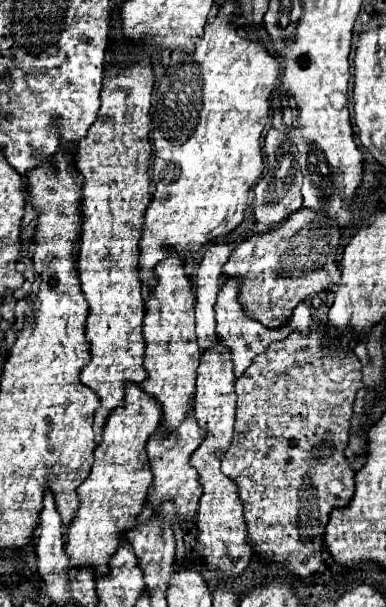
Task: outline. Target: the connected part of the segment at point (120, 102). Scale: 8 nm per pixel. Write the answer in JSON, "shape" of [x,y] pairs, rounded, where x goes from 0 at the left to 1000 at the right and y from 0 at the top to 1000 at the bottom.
{"shape":[[[365,100],[350,107],[282,107],[272,117],[272,130],[267,130],[267,147],[262,147],[262,180],[256,189],[246,196],[246,203],[231,209],[231,226],[205,239],[205,255],[199,255],[199,278],[215,288],[215,387],[210,387],[210,414],[205,414],[205,460],[210,460],[210,479],[231,499],[231,516],[225,516],[225,532],[220,532],[220,549],[225,549],[225,562],[236,568],[236,595],[220,601],[220,608],[210,611],[210,631],[236,638],[251,651],[262,667],[246,674],[246,733],[262,730],[262,710],[272,703],[272,694],[282,687],[282,680],[313,667],[324,667],[324,634],[329,631],[365,631],[381,621],[381,611],[370,608],[370,578],[376,578],[376,558],[370,558],[370,522],[376,522],[376,502],[370,502],[370,486],[365,486],[365,466],[355,460],[360,443],[360,394],[370,384],[370,357],[376,348],[391,334],[391,315],[386,315],[386,262],[391,262],[391,236],[386,236],[386,219],[391,216],[391,150],[396,150],[396,117],[391,117],[391,104],[386,100]]]}

